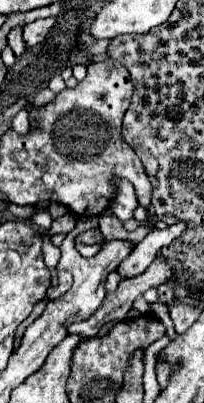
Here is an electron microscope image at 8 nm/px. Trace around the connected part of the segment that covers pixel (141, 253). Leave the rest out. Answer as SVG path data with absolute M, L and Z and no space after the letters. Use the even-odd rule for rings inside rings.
M185 224L167 226L165 230L153 228L153 230L135 246L135 250L121 262L121 266L117 268L117 272L119 272L121 276L127 276L127 278L145 272L147 266L155 260L157 252L159 252L163 246L169 246L183 230L185 230Z

